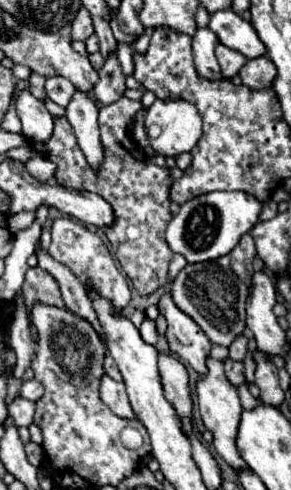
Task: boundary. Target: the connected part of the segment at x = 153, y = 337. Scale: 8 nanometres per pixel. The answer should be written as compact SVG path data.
M145 319L145 321L141 323L141 327L139 327L139 333L141 333L141 337L143 337L143 341L145 341L145 343L155 345L155 343L157 343L157 339L159 339L155 319Z

